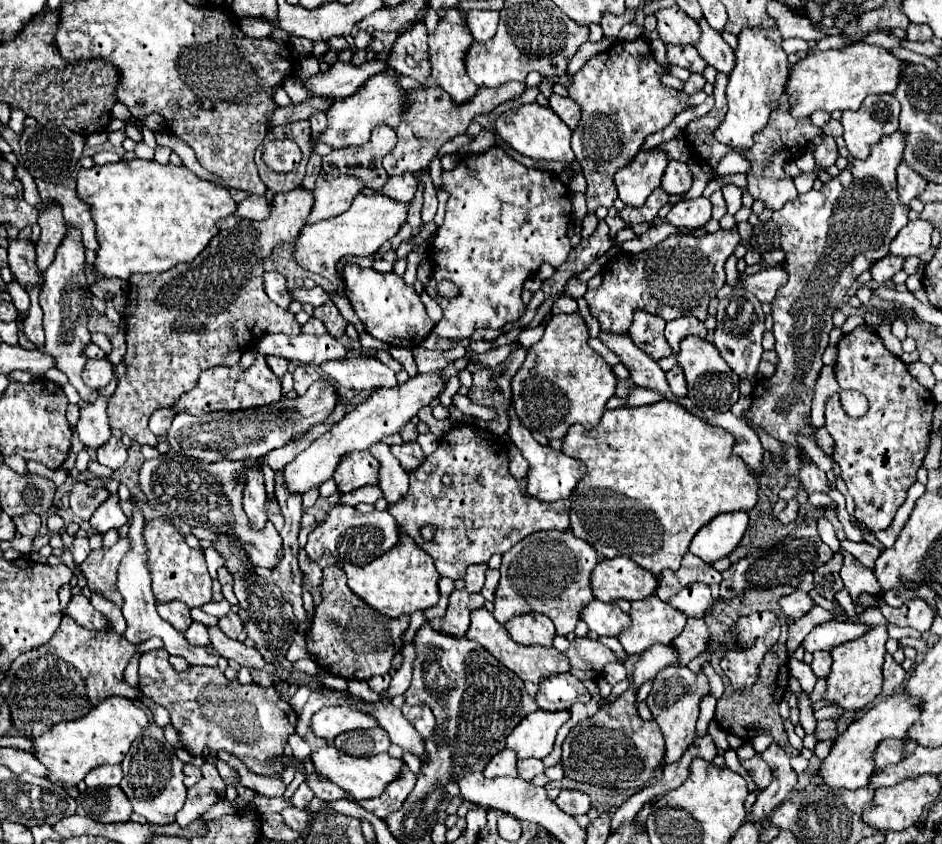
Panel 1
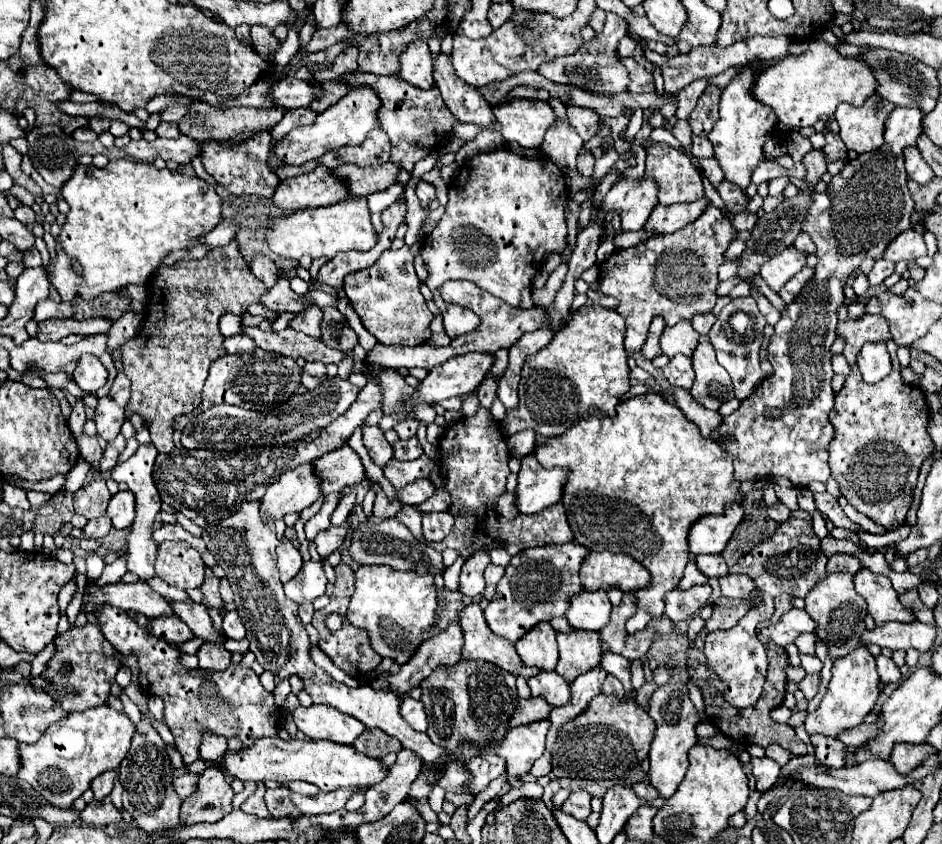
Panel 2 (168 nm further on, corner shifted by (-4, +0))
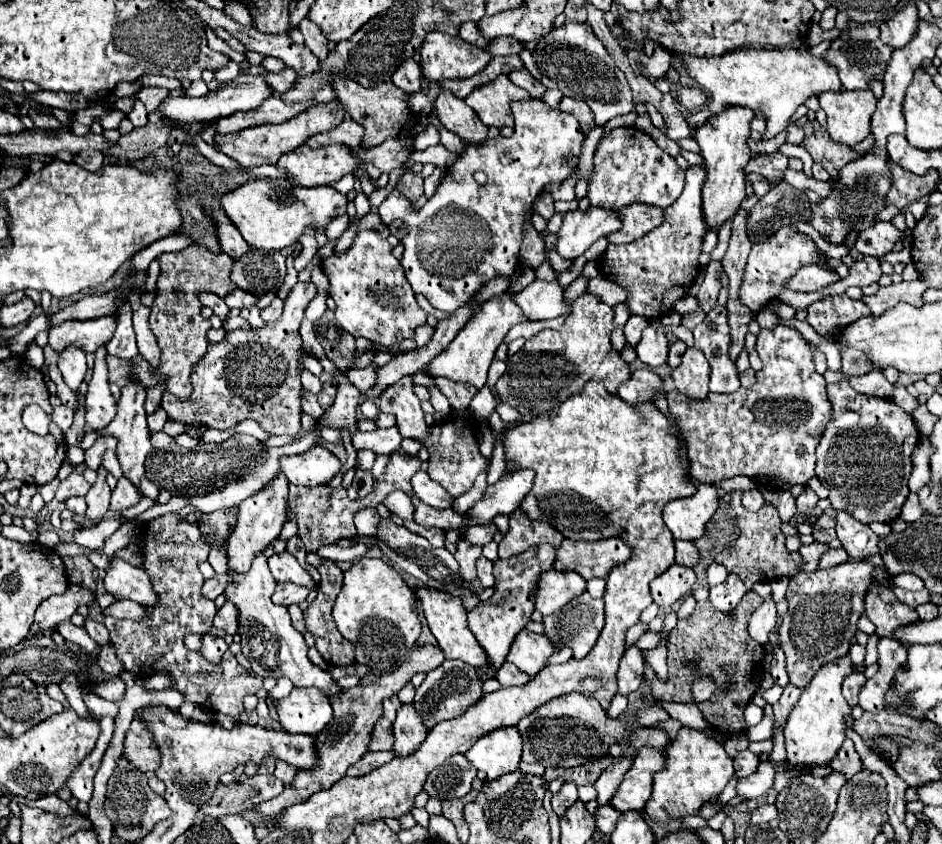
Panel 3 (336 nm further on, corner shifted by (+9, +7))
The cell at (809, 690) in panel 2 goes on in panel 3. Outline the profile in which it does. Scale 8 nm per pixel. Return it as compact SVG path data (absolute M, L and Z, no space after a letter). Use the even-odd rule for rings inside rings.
M788 683L788 685L784 687L784 693L782 693L782 697L778 699L778 703L772 705L772 707L774 707L774 729L786 721L788 713L790 713L792 707L796 705L796 701L800 699L800 693L802 693L802 691L800 691L796 685L790 685L790 683Z

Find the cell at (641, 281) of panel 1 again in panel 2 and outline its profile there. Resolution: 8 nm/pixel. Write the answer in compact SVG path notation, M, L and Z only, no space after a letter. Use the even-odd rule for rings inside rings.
M711 202L703 214L687 228L671 236L653 236L637 246L615 250L599 268L599 292L619 300L617 312L625 318L625 350L639 354L647 328L655 316L665 318L667 326L691 320L699 312L711 312L715 306L717 268L735 236L735 228L725 214ZM709 220L709 224L705 222Z

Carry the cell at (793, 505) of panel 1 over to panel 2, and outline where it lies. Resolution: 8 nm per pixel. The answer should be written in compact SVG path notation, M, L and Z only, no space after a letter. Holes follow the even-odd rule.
M777 502L777 504L773 504L773 506L767 508L767 514L769 514L771 520L775 520L775 522L783 522L783 520L787 520L787 516L789 516L789 508L787 508L785 504Z

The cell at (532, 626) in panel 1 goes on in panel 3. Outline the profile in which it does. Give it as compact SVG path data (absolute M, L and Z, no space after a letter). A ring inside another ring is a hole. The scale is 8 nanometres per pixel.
M522 629L514 639L514 645L510 647L506 661L514 663L520 671L534 677L540 669L544 669L546 659L552 655L552 651L554 649L546 635L538 635L528 629Z

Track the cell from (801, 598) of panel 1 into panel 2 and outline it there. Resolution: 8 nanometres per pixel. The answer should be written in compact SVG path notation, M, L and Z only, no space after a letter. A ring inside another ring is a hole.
M827 574L819 580L819 584L815 584L815 588L805 596L805 612L819 624L819 640L829 646L829 656L833 662L861 646L867 602L853 588L853 574Z

